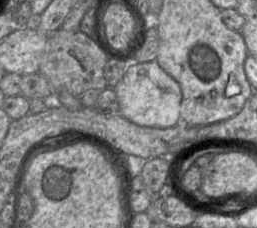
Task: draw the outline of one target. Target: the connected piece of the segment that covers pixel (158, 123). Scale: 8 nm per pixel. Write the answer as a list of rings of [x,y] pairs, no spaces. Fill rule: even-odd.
[[[156,60],[127,66],[124,76],[113,88],[119,103],[119,114],[132,123],[154,128],[169,128],[181,122],[182,91]]]

